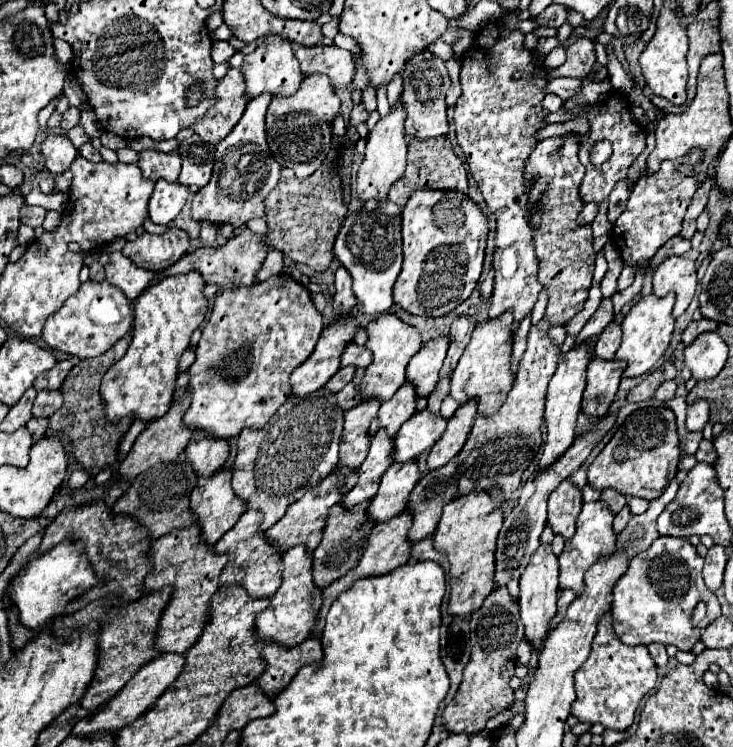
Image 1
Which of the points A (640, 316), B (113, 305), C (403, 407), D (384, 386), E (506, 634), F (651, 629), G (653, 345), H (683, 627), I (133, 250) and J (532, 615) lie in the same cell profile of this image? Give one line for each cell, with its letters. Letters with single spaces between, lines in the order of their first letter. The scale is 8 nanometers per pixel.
A G
B
C
D
E
F H
I
J

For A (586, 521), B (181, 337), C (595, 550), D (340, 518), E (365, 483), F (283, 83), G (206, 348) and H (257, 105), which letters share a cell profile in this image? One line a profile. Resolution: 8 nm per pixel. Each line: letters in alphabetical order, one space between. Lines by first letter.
A C
B
D
E
F
G
H

